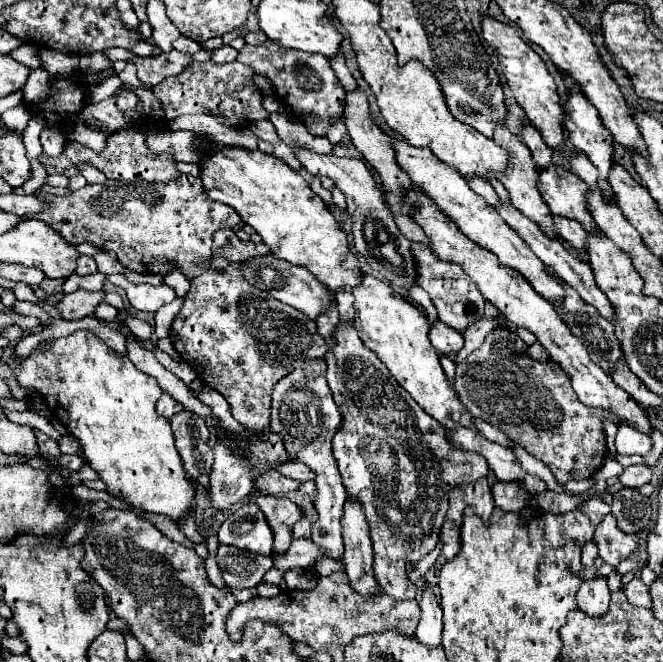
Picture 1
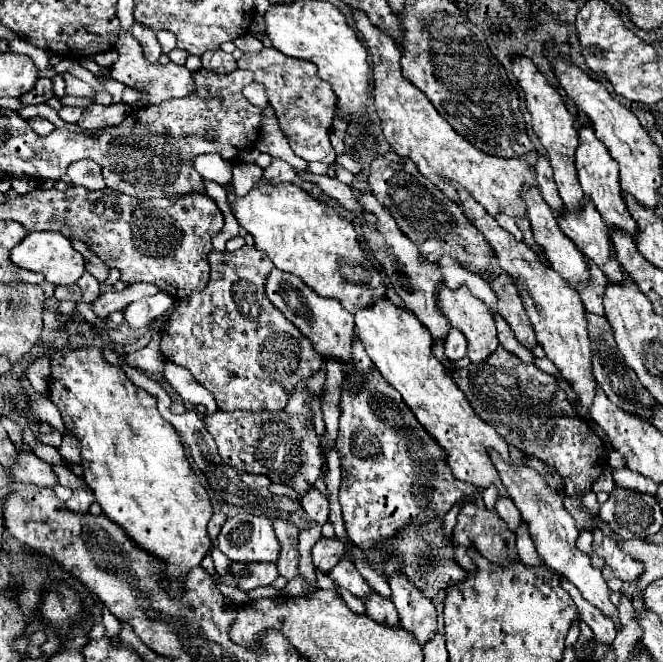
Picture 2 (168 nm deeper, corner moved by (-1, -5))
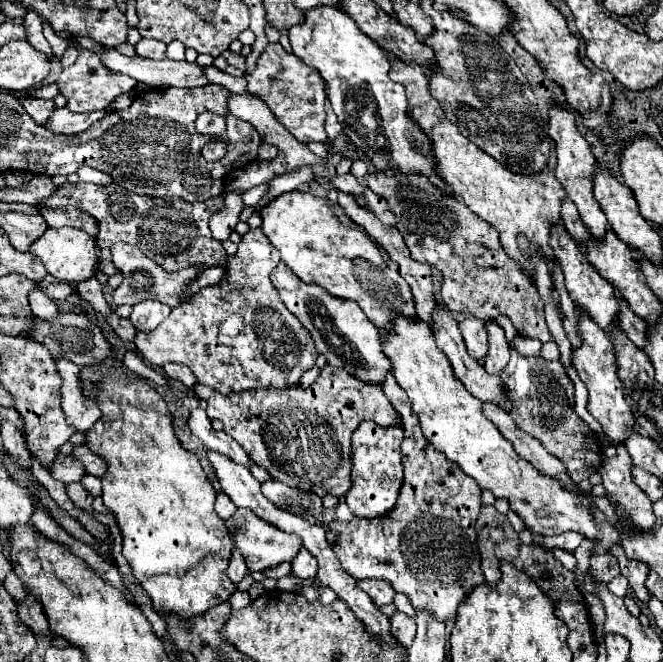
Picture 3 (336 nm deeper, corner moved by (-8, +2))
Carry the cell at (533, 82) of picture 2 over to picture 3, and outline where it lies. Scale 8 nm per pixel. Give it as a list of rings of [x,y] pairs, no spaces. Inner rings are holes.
[[[551,100],[551,106],[549,106],[549,136],[555,140],[555,146],[557,146],[557,168],[555,168],[555,178],[561,182],[561,186],[565,188],[567,196],[575,202],[579,214],[581,214],[581,220],[585,222],[585,226],[589,228],[589,232],[593,236],[599,236],[603,238],[605,236],[605,230],[609,228],[607,224],[607,218],[605,214],[601,212],[597,200],[593,198],[593,184],[591,184],[591,178],[593,178],[593,172],[597,168],[597,160],[595,156],[591,154],[591,146],[589,142],[581,136],[581,132],[577,130],[577,124],[575,124],[575,116],[565,110],[561,104],[557,104],[557,100]]]

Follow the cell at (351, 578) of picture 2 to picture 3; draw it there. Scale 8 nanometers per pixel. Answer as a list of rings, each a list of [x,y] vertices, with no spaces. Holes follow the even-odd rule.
[[[357,580],[357,588],[361,588],[369,598],[373,600],[375,606],[383,606],[393,602],[393,588],[385,580]]]

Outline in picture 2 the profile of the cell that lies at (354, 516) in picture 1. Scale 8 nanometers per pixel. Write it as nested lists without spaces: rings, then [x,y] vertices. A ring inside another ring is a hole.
[[[376,591],[374,595],[370,595],[370,599],[366,599],[366,615],[380,625],[400,627],[400,619],[398,613],[394,611],[394,603],[390,599],[382,599]]]

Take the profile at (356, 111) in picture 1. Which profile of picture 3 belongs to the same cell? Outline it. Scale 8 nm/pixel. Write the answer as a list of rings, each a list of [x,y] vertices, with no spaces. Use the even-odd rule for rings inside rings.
[[[387,168],[385,172],[369,174],[367,186],[387,200],[413,260],[429,264],[443,274],[441,300],[451,312],[469,312],[475,318],[497,318],[505,314],[521,336],[541,342],[553,340],[545,324],[543,300],[533,280],[505,254],[497,232],[485,220],[473,216],[461,200],[441,192],[427,176],[417,172],[405,176]]]

